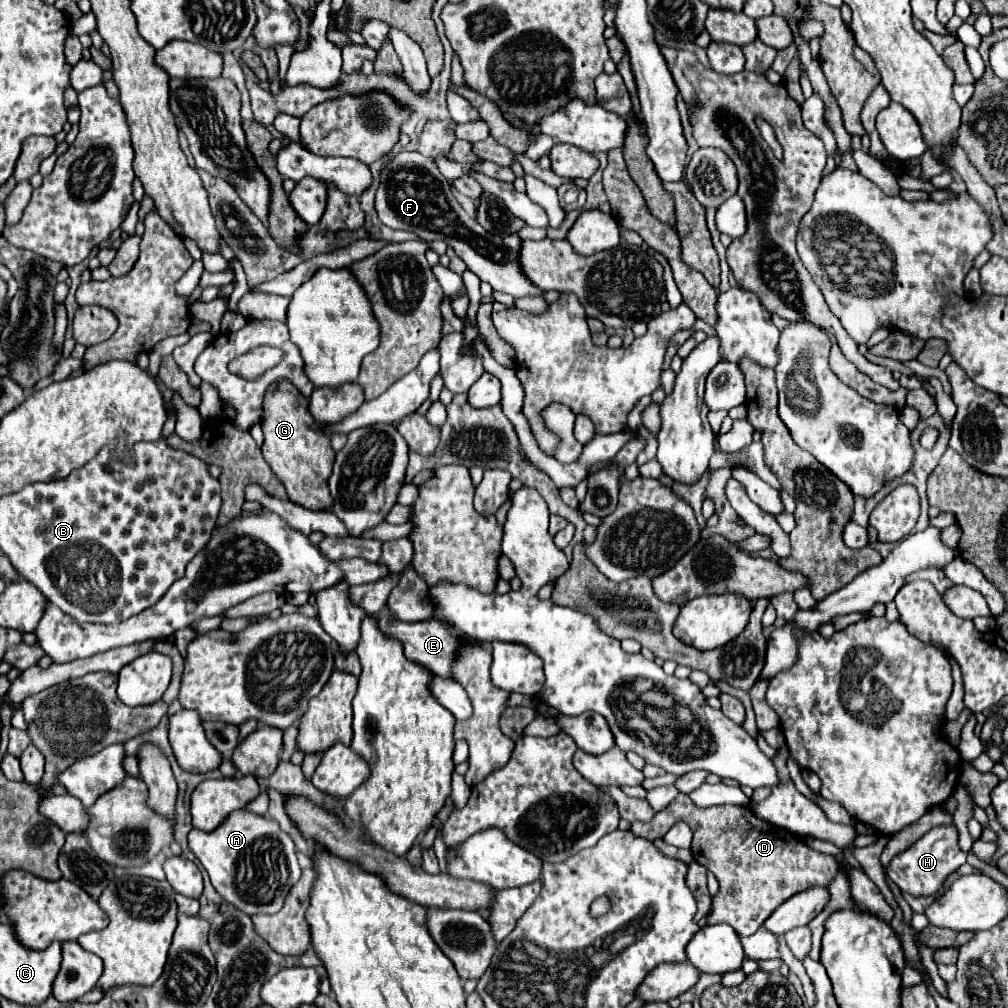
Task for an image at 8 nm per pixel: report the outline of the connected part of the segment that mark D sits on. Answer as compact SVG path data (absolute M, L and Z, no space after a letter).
M678 795L664 811L658 811L650 823L636 821L632 831L644 839L658 839L678 821L688 823L694 831L694 859L712 871L720 883L718 895L712 897L706 923L728 923L740 937L756 933L762 921L792 895L810 887L828 887L838 873L832 855L818 853L790 831L764 823L748 805L698 807L688 795Z

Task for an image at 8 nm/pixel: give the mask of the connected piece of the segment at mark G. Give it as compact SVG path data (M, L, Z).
M280 383L274 393L266 393L262 431L262 455L276 477L284 483L288 499L304 509L330 511L332 497L328 491L328 477L332 475L334 451L330 445L330 435L326 435L310 415L308 399L290 383Z

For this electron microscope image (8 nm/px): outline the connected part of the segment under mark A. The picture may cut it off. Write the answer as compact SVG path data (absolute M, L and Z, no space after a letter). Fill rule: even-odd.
M246 809L228 815L214 831L192 829L188 845L210 875L214 889L246 915L276 913L292 885L300 879L300 865L294 841L274 819L250 813Z

